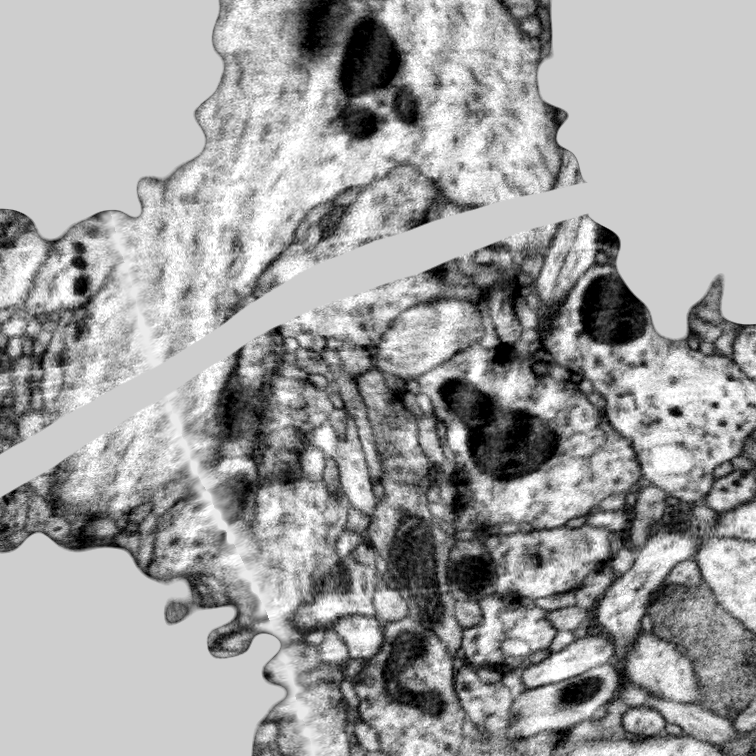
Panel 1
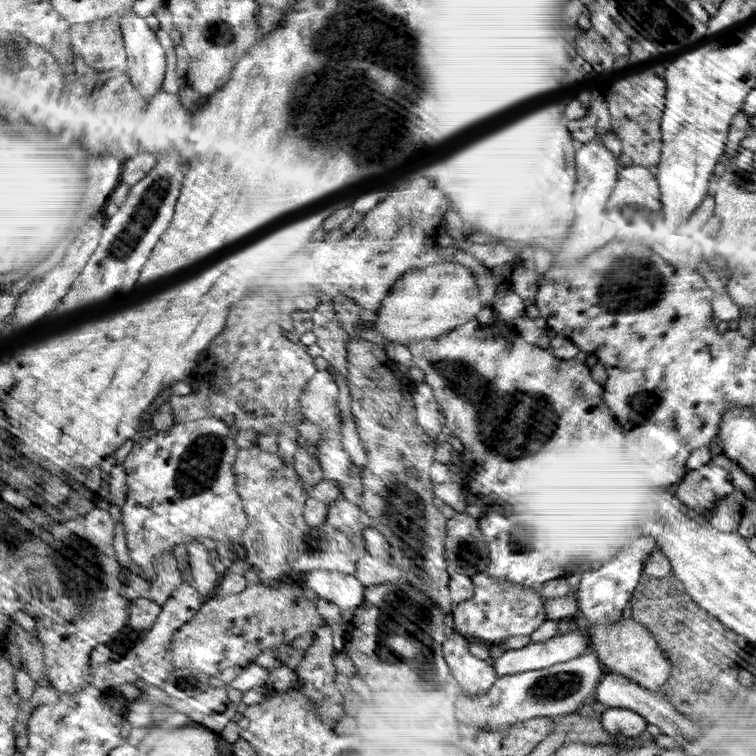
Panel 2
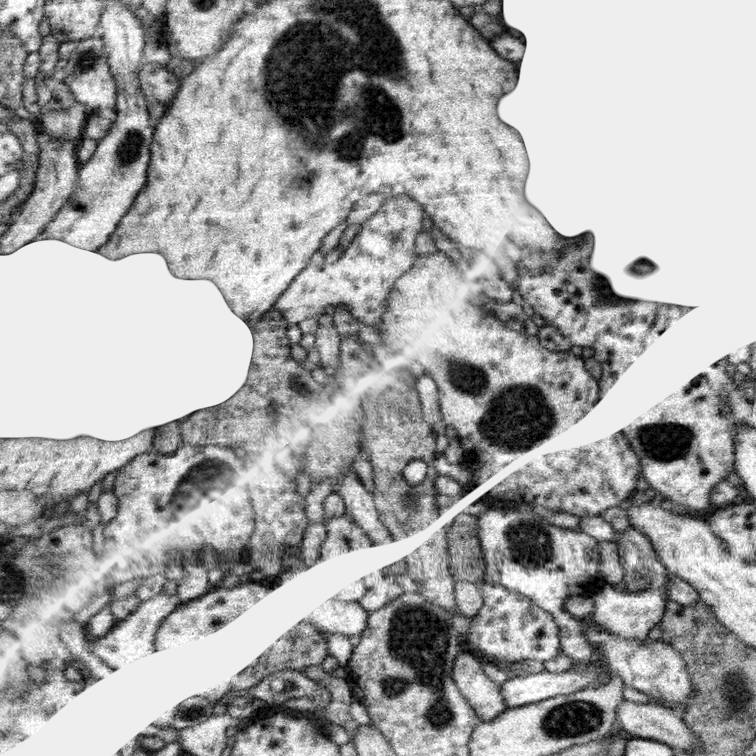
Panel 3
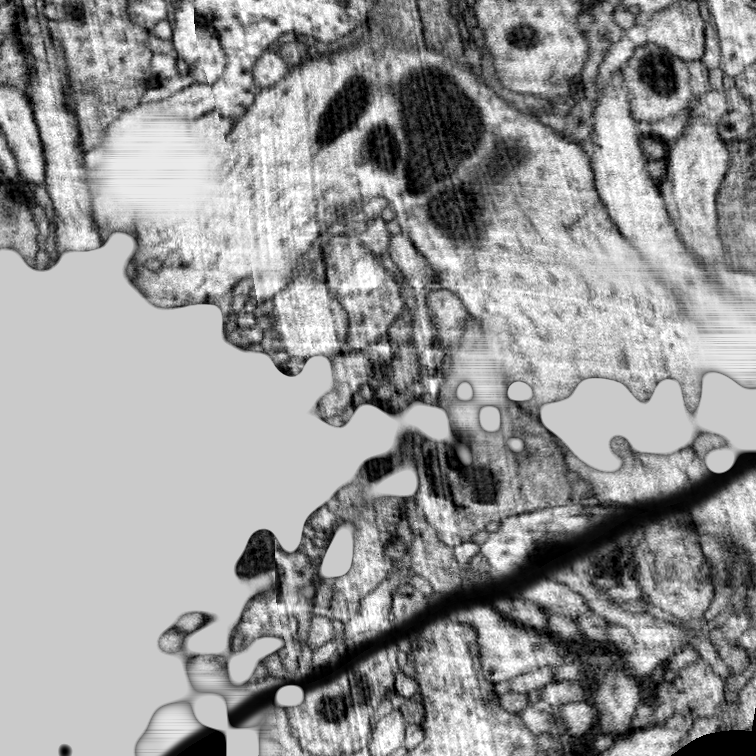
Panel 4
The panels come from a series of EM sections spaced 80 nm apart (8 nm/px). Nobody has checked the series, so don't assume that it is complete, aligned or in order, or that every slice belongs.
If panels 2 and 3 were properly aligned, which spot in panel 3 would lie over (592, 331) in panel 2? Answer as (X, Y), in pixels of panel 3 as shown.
(583, 326)

